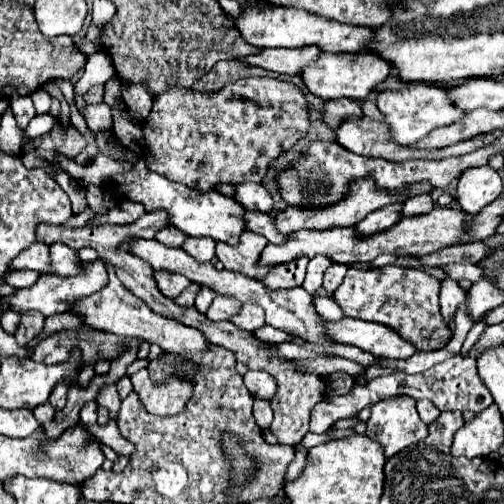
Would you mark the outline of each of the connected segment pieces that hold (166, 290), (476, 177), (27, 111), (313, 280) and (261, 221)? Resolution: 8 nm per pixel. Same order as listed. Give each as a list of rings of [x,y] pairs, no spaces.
[[[155,270],[153,278],[155,278],[157,288],[161,290],[161,294],[165,294],[167,298],[179,296],[191,284],[189,278],[185,278],[181,274],[169,274],[167,270]]]
[[[491,166],[467,170],[457,182],[457,202],[467,214],[477,214],[501,194],[501,176]]]
[[[13,94],[13,98],[9,100],[11,102],[11,110],[17,118],[17,124],[21,130],[27,128],[27,124],[31,122],[31,118],[35,116],[35,108],[33,108],[33,102],[29,96],[21,96],[21,94]]]
[[[315,256],[313,260],[309,260],[309,266],[307,266],[307,276],[305,276],[305,282],[301,284],[303,290],[307,290],[310,295],[314,295],[317,288],[321,288],[321,282],[323,282],[323,272],[331,266],[329,258],[325,256]]]
[[[245,212],[245,230],[257,232],[275,244],[281,244],[287,240],[287,236],[277,232],[273,218],[269,214],[261,214],[261,212]]]

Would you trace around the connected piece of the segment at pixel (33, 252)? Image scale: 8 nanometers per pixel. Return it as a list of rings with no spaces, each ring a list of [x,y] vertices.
[[[35,242],[33,246],[21,250],[13,262],[9,262],[9,272],[15,270],[35,270],[39,274],[51,274],[51,258],[49,258],[49,246]]]

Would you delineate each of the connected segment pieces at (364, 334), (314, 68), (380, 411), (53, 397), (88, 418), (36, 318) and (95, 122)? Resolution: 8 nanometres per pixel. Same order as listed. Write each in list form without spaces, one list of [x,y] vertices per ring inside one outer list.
[[[341,318],[337,322],[325,322],[325,334],[337,344],[357,346],[371,352],[377,358],[405,360],[415,354],[413,344],[405,342],[397,332],[375,322],[361,322],[355,318]]]
[[[361,52],[361,54],[321,54],[321,58],[317,58],[317,62],[311,62],[309,66],[305,66],[305,70],[301,70],[301,78],[305,82],[307,92],[311,92],[313,96],[321,98],[321,100],[335,100],[335,98],[349,98],[349,100],[365,100],[371,98],[375,100],[375,92],[373,88],[383,82],[387,78],[387,74],[391,72],[391,66],[371,54],[371,52]]]
[[[395,396],[381,400],[371,408],[365,436],[379,442],[385,450],[385,458],[391,458],[423,440],[427,436],[427,424],[419,418],[413,398]]]
[[[61,382],[61,386],[57,386],[57,390],[53,390],[53,394],[49,394],[49,402],[53,408],[61,410],[65,406],[65,398],[67,398],[69,386],[65,386],[65,382]]]
[[[87,402],[85,406],[81,406],[81,422],[83,424],[97,422],[97,402]]]
[[[23,312],[21,314],[21,326],[15,332],[15,340],[19,346],[27,346],[35,336],[41,334],[45,324],[45,316],[37,314],[37,312]]]
[[[94,104],[86,106],[81,116],[85,118],[89,130],[103,130],[103,128],[111,128],[113,120],[111,120],[111,110],[107,108],[107,104]]]

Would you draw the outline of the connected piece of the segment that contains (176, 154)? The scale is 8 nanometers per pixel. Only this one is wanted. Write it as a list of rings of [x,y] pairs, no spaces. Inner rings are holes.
[[[243,78],[213,94],[171,88],[155,98],[149,118],[141,124],[149,150],[153,152],[153,162],[147,160],[147,164],[153,172],[201,192],[221,182],[233,186],[241,182],[261,182],[269,162],[287,152],[309,128],[309,114],[303,104],[305,94],[299,88],[275,78]]]

